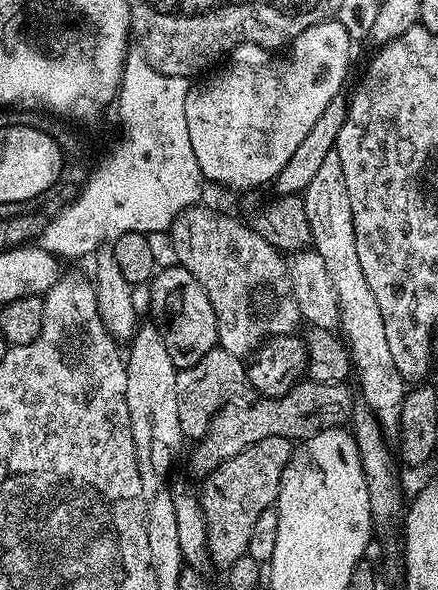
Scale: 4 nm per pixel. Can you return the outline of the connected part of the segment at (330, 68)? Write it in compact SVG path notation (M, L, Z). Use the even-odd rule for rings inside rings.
M332 17L305 29L290 43L285 53L272 53L266 47L239 43L229 52L226 62L215 69L220 71L212 70L203 77L208 79L200 78L196 87L195 84L188 86L185 125L189 125L193 157L197 157L197 165L204 180L208 184L224 183L239 191L246 187L259 187L262 183L270 184L277 173L285 169L285 161L293 157L297 145L305 141L309 129L313 129L313 124L317 122L317 117L321 117L325 105L329 105L329 101L333 101L333 97L344 90L343 82L351 67L351 46L353 40L349 33Z

